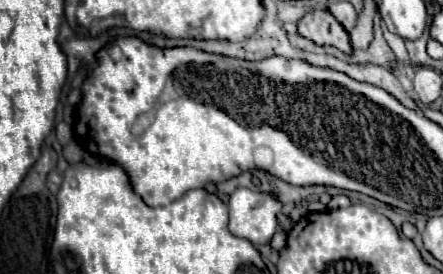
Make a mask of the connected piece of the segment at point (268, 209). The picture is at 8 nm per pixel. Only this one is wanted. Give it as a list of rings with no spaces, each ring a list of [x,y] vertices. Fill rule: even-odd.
[[[239,187],[229,197],[229,231],[235,237],[249,239],[253,245],[269,243],[277,229],[281,203],[267,193],[255,193]]]

